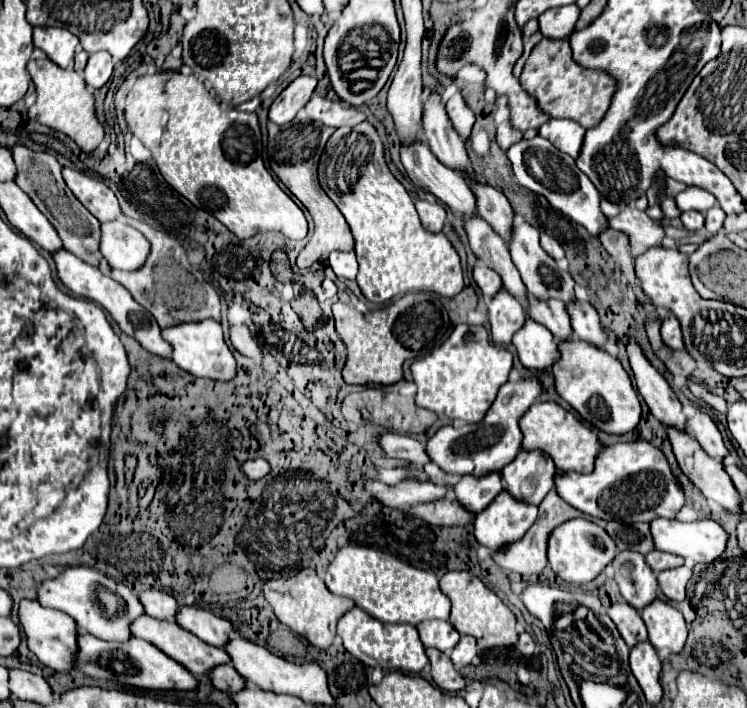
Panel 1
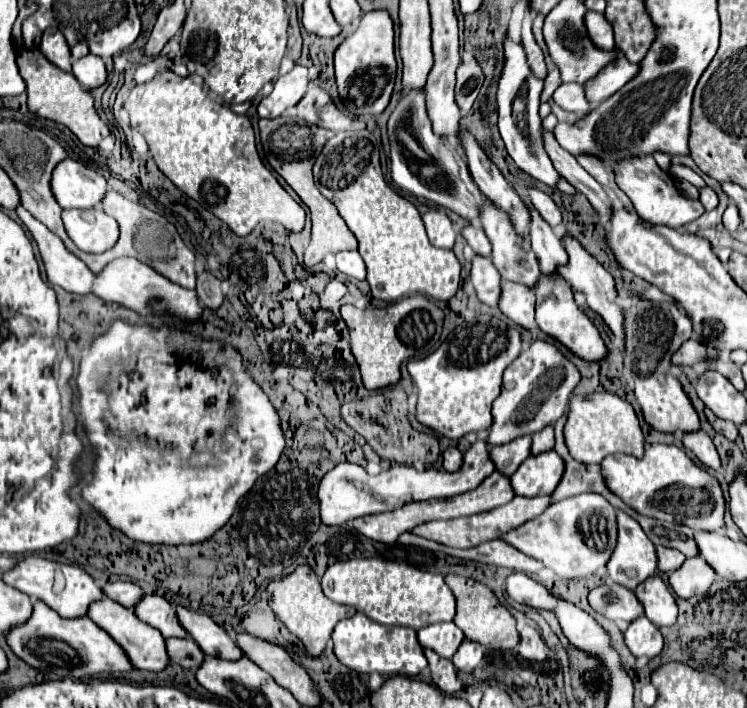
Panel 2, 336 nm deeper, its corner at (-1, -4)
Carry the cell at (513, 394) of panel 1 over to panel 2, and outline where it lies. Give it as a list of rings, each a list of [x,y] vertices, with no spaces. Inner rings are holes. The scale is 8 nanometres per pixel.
[[[535,341],[523,351],[503,373],[501,395],[493,403],[493,425],[489,429],[489,445],[503,445],[521,435],[533,435],[545,425],[555,423],[567,413],[571,391],[581,375],[577,367],[549,341]]]

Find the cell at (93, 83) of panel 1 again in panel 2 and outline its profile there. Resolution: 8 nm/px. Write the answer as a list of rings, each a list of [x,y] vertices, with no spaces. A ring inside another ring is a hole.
[[[91,53],[73,63],[73,75],[77,77],[77,81],[89,93],[95,87],[101,87],[105,83],[105,79],[107,79],[107,71],[105,71],[103,59],[97,57],[97,55],[91,55]]]

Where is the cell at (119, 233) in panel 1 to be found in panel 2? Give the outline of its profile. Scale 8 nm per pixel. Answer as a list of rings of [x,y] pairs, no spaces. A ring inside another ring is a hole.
[[[101,207],[65,209],[61,213],[67,235],[73,243],[89,253],[103,253],[119,239],[119,225]]]

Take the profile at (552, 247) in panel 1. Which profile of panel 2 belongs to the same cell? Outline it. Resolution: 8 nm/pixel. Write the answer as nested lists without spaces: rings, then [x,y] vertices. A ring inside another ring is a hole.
[[[529,187],[527,193],[529,193],[531,201],[533,201],[533,207],[541,213],[541,217],[543,217],[551,227],[557,227],[557,225],[561,223],[561,211],[557,209],[555,201],[553,201],[547,193],[543,193],[543,191],[539,191],[539,189],[533,189],[533,187]]]

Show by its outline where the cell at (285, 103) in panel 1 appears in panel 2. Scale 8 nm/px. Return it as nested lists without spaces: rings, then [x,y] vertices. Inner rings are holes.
[[[295,65],[287,75],[281,75],[275,83],[275,89],[259,103],[257,113],[259,117],[275,119],[279,117],[287,107],[293,107],[301,101],[307,89],[307,67]]]

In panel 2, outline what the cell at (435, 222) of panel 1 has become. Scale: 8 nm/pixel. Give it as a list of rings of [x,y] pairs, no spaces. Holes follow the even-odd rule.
[[[431,209],[429,213],[423,215],[423,223],[425,223],[425,229],[427,229],[429,241],[435,247],[441,247],[441,249],[451,249],[453,247],[457,233],[453,231],[451,219],[443,211]]]

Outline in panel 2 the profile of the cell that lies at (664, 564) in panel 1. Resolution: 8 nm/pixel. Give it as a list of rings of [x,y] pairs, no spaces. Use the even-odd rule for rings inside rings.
[[[659,545],[657,547],[657,559],[659,559],[659,571],[661,573],[671,573],[677,567],[683,565],[685,555],[681,551],[677,551],[677,549],[669,549],[669,547]]]

